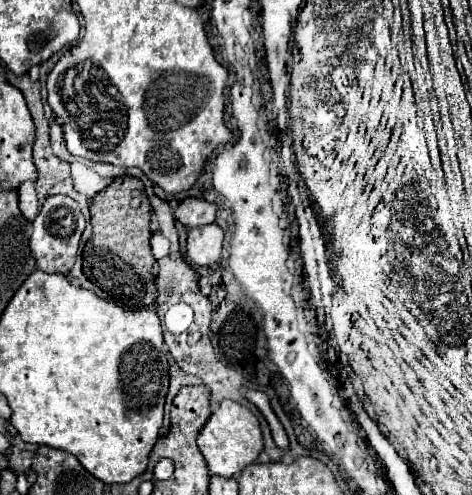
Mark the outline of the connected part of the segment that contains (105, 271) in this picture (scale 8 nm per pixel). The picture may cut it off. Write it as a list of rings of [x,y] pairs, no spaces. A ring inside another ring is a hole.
[[[123,174],[115,178],[105,190],[91,200],[93,234],[83,248],[83,272],[105,294],[123,306],[149,306],[157,298],[155,278],[151,268],[155,258],[151,254],[149,218],[151,206],[141,180]]]

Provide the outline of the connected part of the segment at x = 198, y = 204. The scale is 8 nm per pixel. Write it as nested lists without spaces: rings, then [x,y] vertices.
[[[185,198],[175,210],[175,218],[187,228],[197,228],[215,222],[215,206],[203,198]]]

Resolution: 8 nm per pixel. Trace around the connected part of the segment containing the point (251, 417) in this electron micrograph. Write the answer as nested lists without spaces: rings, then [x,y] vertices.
[[[223,400],[219,404],[219,408],[215,412],[211,412],[205,426],[199,430],[197,446],[199,446],[201,454],[203,454],[203,458],[207,460],[209,474],[233,478],[247,464],[257,460],[257,456],[259,456],[259,452],[263,448],[263,436],[261,436],[259,422],[257,422],[255,414],[249,408],[241,406],[235,400]]]

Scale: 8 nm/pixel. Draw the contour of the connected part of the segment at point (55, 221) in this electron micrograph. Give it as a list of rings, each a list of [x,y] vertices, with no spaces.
[[[49,196],[41,212],[33,220],[33,234],[29,240],[31,254],[37,260],[37,268],[47,274],[69,274],[75,264],[81,234],[85,230],[85,218],[79,204],[69,196]]]

